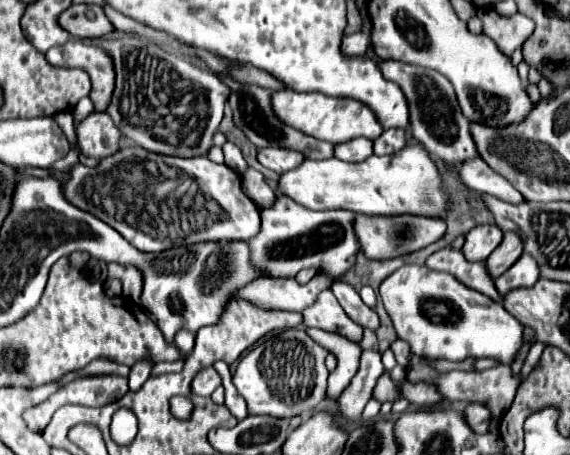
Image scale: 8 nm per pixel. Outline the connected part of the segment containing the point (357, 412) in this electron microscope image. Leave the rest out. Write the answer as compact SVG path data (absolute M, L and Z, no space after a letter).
M363 350L357 374L353 376L351 384L343 390L343 394L339 396L339 408L349 420L357 422L361 418L361 412L367 400L371 398L373 388L383 372L385 368L381 364L381 354L377 350Z

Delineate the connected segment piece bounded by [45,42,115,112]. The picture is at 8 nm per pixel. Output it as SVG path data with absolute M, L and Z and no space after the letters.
M67 42L59 48L51 48L45 56L55 67L85 70L93 84L89 98L93 100L95 110L97 112L107 110L113 94L115 72L111 70L111 58L107 58L103 50L97 50L95 46L87 46L79 42Z

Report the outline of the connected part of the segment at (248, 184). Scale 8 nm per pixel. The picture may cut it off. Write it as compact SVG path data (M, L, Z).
M247 168L243 172L241 180L243 180L243 192L247 196L251 196L253 202L257 202L261 208L271 206L271 202L275 200L275 192L269 188L269 184L265 182L261 172L257 172L253 168Z

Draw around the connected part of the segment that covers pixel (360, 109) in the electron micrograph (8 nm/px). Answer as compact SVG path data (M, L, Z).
M283 88L275 92L273 106L279 120L283 120L287 126L293 126L301 130L303 134L309 134L317 140L325 140L331 144L343 144L359 136L375 140L383 132L373 110L353 98L331 98L321 92L295 92L295 90Z

